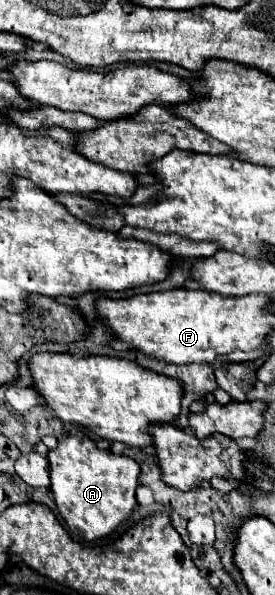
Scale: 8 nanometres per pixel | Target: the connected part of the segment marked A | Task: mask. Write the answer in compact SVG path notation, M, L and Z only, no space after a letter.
M84 432L66 434L58 446L48 452L50 462L50 490L60 516L66 520L70 532L86 542L108 536L134 510L136 486L140 466L128 456L116 456L110 450L100 450Z

